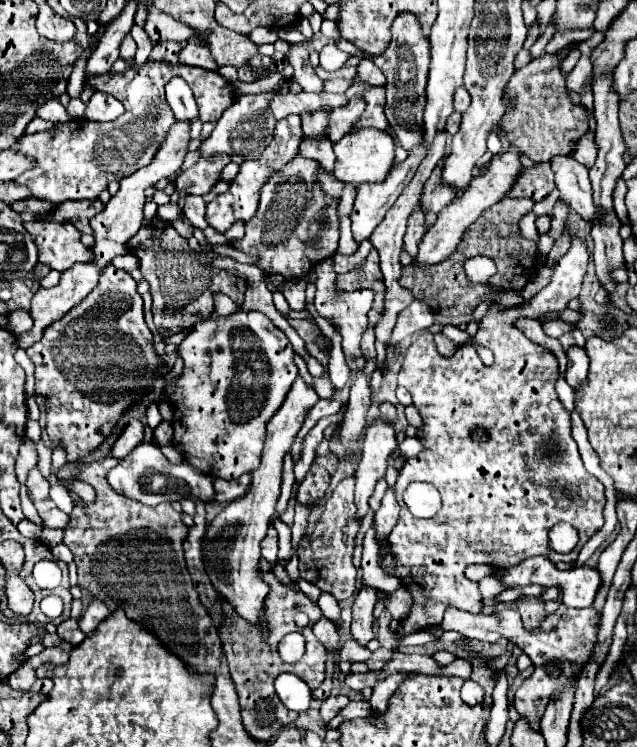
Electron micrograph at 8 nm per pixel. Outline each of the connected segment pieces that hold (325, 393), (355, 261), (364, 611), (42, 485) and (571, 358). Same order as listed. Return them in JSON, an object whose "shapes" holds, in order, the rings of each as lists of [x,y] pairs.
{"shapes":[[[[328,372],[321,378],[314,379],[314,389],[320,398],[330,398],[336,391]]],[[[364,240],[360,243],[357,251],[350,256],[344,256],[337,253],[334,256],[334,271],[337,274],[342,274],[360,267],[364,264],[372,247],[373,246],[369,240]]],[[[360,587],[360,593],[352,607],[352,637],[362,647],[366,647],[374,639],[374,633],[372,633],[374,605],[376,605],[376,589]]],[[[37,467],[28,471],[26,489],[28,489],[30,497],[34,495],[34,499],[44,499],[44,497],[48,497],[48,481],[46,481],[46,477],[40,473],[40,469]]],[[[570,347],[568,351],[568,369],[566,369],[566,381],[576,391],[580,383],[588,377],[588,355],[580,347]]]]}

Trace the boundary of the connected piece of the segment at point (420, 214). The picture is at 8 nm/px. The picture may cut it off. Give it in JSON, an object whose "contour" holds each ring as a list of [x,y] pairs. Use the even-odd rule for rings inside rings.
{"contour":[[[414,211],[408,219],[408,231],[406,231],[406,237],[404,237],[404,249],[410,253],[412,259],[416,259],[418,255],[418,245],[424,237],[424,233],[428,231],[428,225],[426,225],[426,219],[424,219],[424,211]]]}

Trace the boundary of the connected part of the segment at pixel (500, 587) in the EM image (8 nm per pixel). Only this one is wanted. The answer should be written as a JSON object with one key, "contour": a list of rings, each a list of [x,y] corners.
{"contour":[[[489,575],[479,581],[479,589],[483,598],[494,598],[506,590],[506,587],[497,577]]]}

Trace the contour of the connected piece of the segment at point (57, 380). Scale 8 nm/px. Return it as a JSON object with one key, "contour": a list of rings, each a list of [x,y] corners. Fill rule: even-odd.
{"contour":[[[106,267],[100,273],[98,285],[90,291],[84,303],[68,311],[68,315],[58,323],[52,323],[52,327],[48,327],[44,333],[44,339],[28,347],[26,353],[36,365],[36,393],[46,397],[48,437],[54,447],[60,445],[66,451],[68,463],[78,463],[106,441],[106,437],[116,427],[118,417],[152,389],[156,373],[164,363],[154,351],[152,333],[144,321],[142,297],[136,291],[136,281],[130,277],[130,273],[116,267]],[[100,303],[122,303],[122,309],[116,313],[114,307],[108,309],[108,305]]]}

